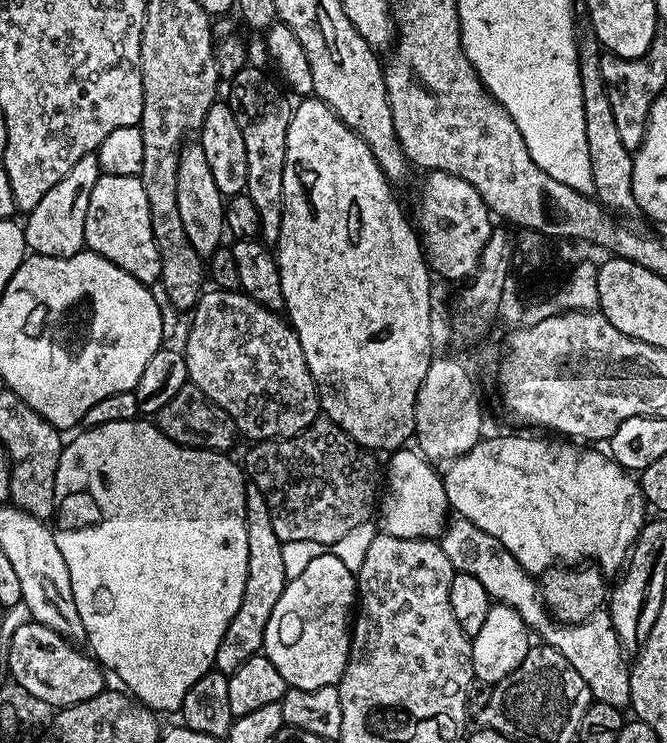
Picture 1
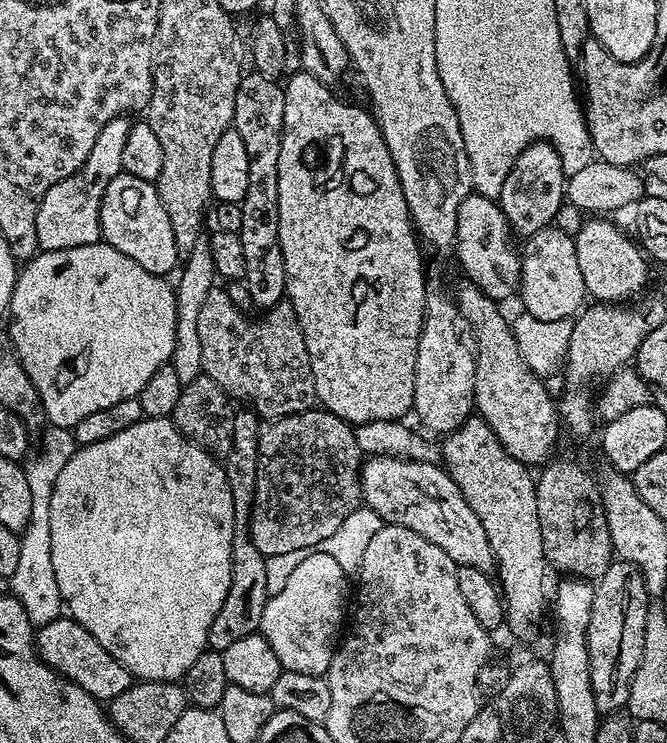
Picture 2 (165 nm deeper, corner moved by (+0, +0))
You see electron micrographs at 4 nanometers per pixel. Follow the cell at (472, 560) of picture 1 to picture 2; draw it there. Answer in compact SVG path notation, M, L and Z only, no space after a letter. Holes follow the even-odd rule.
M370 456L363 461L360 470L360 488L364 491L363 503L371 508L385 524L401 524L406 530L414 530L414 534L422 534L434 546L446 550L452 561L461 568L473 568L491 573L494 568L490 538L486 538L486 530L482 530L482 522L474 510L470 510L470 502L458 490L454 478L439 463L427 464L421 460L401 460L394 456Z

